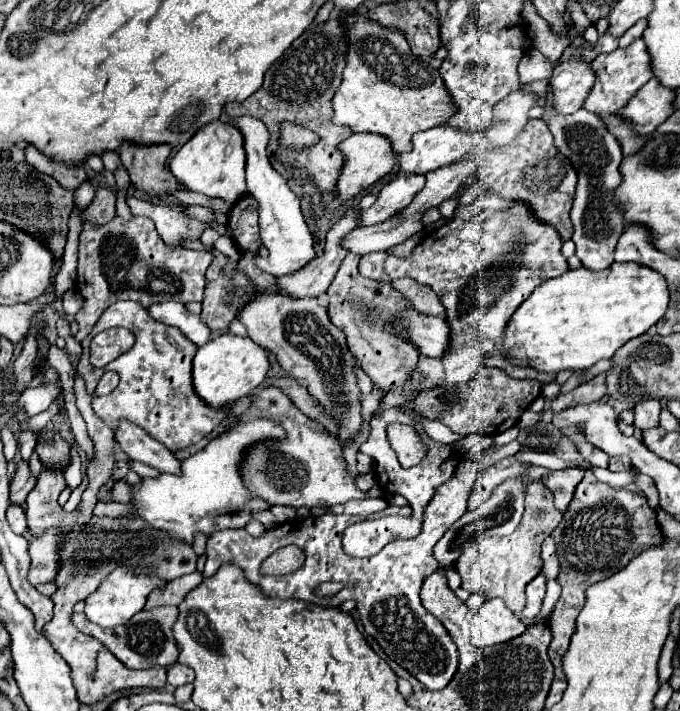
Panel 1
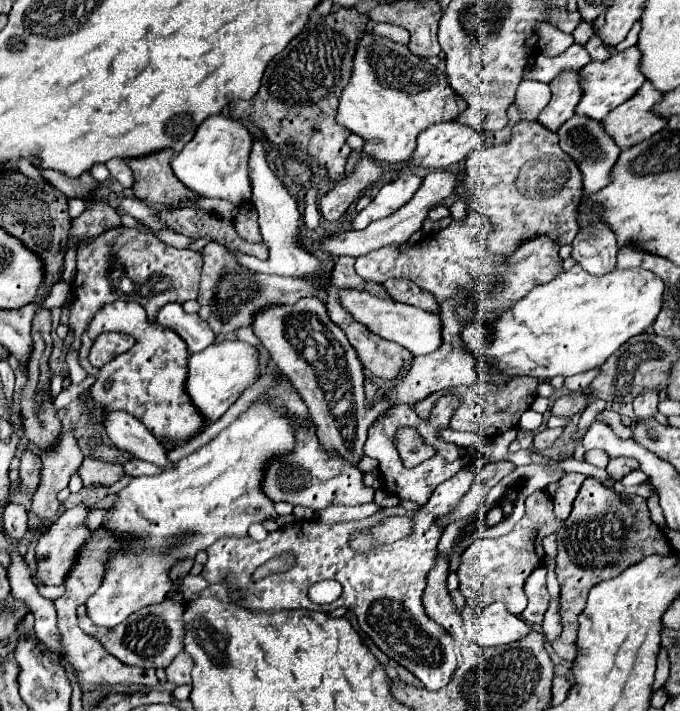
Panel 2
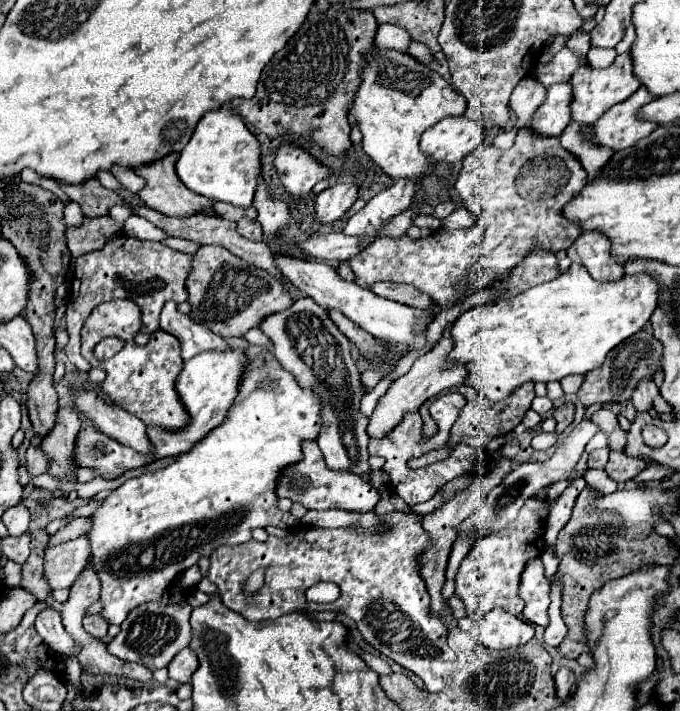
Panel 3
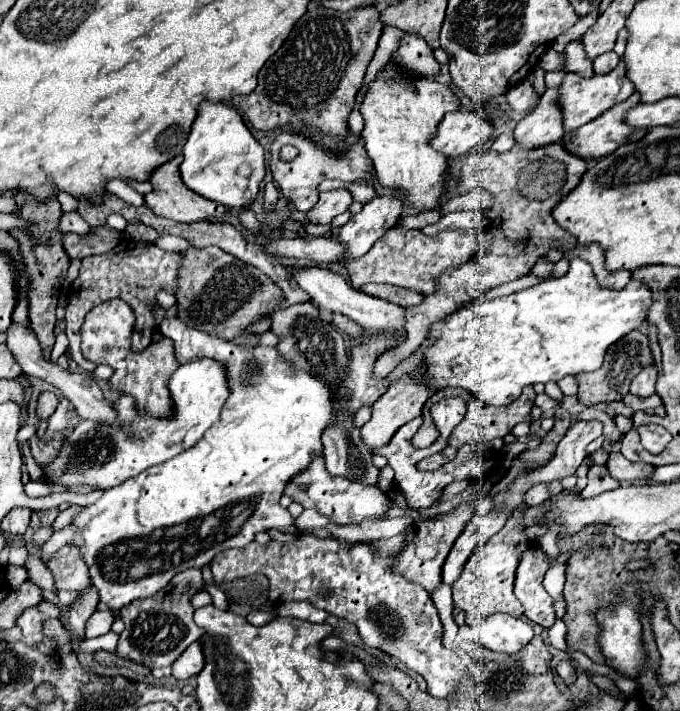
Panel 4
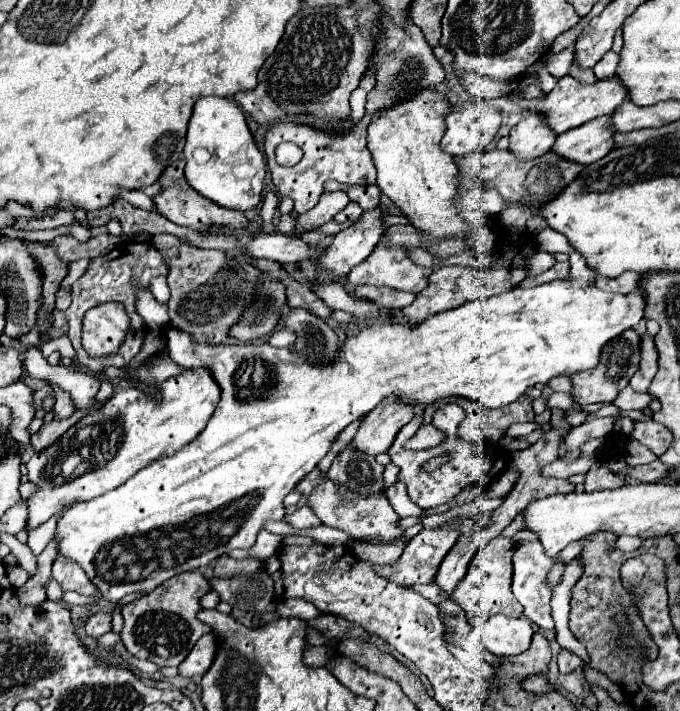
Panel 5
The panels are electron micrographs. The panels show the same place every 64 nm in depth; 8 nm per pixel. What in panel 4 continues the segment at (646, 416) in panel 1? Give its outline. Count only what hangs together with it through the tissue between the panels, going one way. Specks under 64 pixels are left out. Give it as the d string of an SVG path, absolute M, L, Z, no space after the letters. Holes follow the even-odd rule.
M652 364L652 366L648 366L642 374L638 374L638 376L632 380L630 392L632 392L634 396L638 396L638 398L648 398L648 396L656 394L654 384L656 384L656 366Z

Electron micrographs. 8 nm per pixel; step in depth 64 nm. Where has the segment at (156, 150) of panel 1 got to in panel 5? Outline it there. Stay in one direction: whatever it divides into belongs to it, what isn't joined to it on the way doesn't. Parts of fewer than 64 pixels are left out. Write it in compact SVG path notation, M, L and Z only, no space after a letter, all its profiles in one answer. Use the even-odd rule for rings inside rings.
M176 160L174 164L170 164L170 168L166 168L160 178L158 178L158 184L162 186L162 192L158 196L154 196L154 204L156 204L156 212L166 216L168 220L172 220L174 224L180 224L180 226L190 226L190 228L212 228L212 226L228 226L230 230L238 230L238 228L246 228L248 220L242 212L236 212L236 210L228 210L228 208L222 208L218 204L214 204L212 200L206 200L204 196L200 196L198 192L194 192L194 188L190 188L186 184L186 178L184 178L184 160Z

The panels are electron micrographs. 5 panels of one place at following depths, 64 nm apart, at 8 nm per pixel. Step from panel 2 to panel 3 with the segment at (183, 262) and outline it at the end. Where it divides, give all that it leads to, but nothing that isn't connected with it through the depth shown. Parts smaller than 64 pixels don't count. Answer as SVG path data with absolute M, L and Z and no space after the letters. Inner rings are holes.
M118 234L106 240L104 248L82 254L76 258L76 270L70 284L70 298L68 298L68 310L66 310L66 330L70 334L70 342L66 344L66 356L68 360L80 370L88 372L90 364L80 356L80 330L90 316L90 312L106 302L106 300L132 300L142 310L142 328L134 338L136 344L146 344L148 334L158 328L158 316L162 306L168 300L174 302L186 302L188 300L188 288L186 280L192 272L192 254L184 254L178 250L168 248L162 242L152 240L140 240L134 236Z

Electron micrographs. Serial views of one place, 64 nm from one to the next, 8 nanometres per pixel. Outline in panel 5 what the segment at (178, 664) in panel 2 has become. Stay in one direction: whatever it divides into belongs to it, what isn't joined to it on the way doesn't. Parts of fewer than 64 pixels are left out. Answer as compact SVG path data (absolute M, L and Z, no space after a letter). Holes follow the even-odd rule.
M206 634L202 636L194 648L190 650L190 654L182 660L182 664L178 666L178 674L184 678L192 678L192 676L200 676L206 672L206 668L210 666L210 660L214 656L214 634Z

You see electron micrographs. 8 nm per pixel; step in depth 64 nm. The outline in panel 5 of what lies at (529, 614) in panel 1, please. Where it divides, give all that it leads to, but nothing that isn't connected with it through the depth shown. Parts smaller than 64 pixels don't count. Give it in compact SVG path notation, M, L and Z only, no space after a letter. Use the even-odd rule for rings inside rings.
M538 540L534 542L518 542L516 554L514 554L514 582L512 582L512 592L516 600L524 606L524 616L532 620L538 628L554 628L552 612L550 612L550 598L552 592L546 588L546 574L552 568L554 560L544 554L544 548Z

